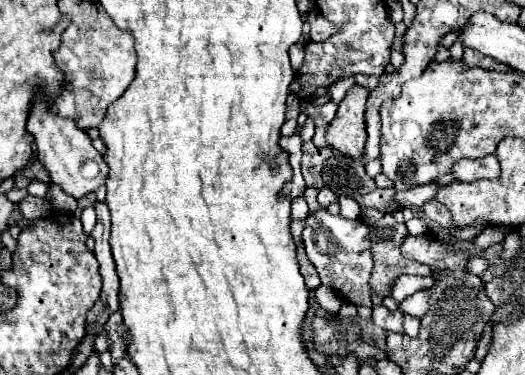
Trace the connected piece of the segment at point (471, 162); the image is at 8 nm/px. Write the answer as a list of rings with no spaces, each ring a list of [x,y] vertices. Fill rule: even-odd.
[[[486,155],[482,159],[460,159],[450,173],[456,181],[472,183],[478,179],[496,179],[496,175],[500,175],[500,165],[496,155]]]

